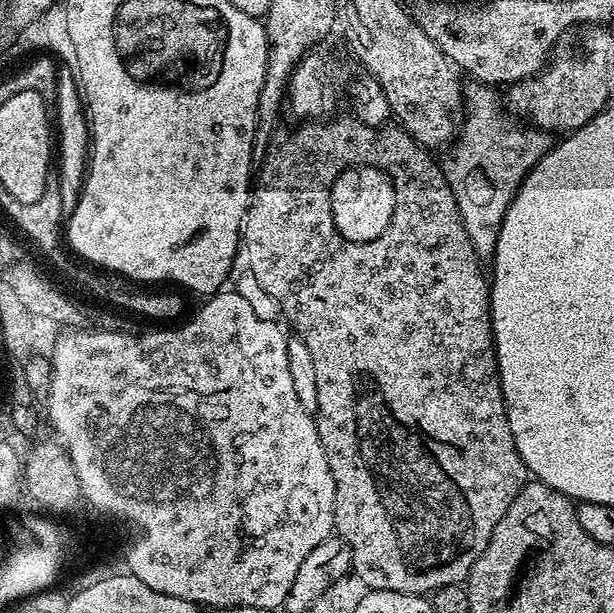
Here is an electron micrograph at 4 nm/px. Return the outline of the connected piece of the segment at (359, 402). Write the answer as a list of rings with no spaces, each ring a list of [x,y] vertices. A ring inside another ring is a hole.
[[[349,116],[349,118],[335,118],[330,117],[328,120],[309,120],[301,126],[298,130],[293,130],[290,134],[278,133],[274,137],[269,146],[269,151],[266,154],[265,162],[259,166],[259,173],[255,178],[255,189],[251,194],[251,201],[248,210],[245,212],[245,221],[241,223],[241,240],[239,243],[240,249],[243,251],[243,262],[247,265],[247,273],[255,276],[255,280],[259,280],[259,285],[275,299],[281,306],[281,313],[284,321],[289,321],[293,325],[292,333],[296,337],[303,340],[303,344],[307,346],[308,351],[311,352],[313,363],[315,363],[315,388],[319,388],[319,396],[317,397],[317,408],[315,417],[317,420],[317,431],[319,432],[319,440],[323,444],[323,452],[327,456],[327,464],[331,468],[331,476],[335,480],[335,508],[333,509],[333,529],[336,537],[342,538],[351,548],[353,553],[353,569],[352,573],[357,574],[359,581],[365,585],[369,590],[386,590],[387,592],[403,592],[404,594],[420,594],[422,596],[432,595],[433,591],[443,588],[444,586],[455,586],[464,583],[469,577],[469,569],[475,564],[475,560],[479,560],[479,556],[483,556],[483,552],[487,548],[487,544],[491,540],[491,536],[495,532],[495,528],[499,524],[499,520],[503,520],[503,516],[507,512],[507,508],[511,508],[511,504],[515,500],[515,496],[519,496],[519,492],[525,487],[526,482],[530,481],[531,475],[529,469],[523,464],[523,460],[519,456],[519,448],[515,448],[515,436],[511,436],[511,424],[507,420],[507,408],[503,400],[503,388],[501,381],[497,375],[497,353],[493,347],[493,315],[489,308],[489,288],[490,283],[481,275],[481,266],[483,266],[482,259],[478,258],[471,236],[467,232],[467,228],[463,224],[463,220],[459,216],[459,208],[455,204],[455,196],[451,192],[451,188],[445,179],[445,172],[440,161],[436,162],[432,158],[434,156],[428,149],[420,145],[408,133],[408,131],[401,128],[397,124],[386,124],[378,128],[369,127],[363,123],[356,116]],[[346,166],[374,166],[385,172],[385,175],[393,180],[393,189],[397,191],[397,206],[393,210],[391,216],[391,224],[383,232],[383,236],[379,236],[370,242],[348,242],[339,231],[335,228],[333,217],[331,216],[331,204],[329,197],[331,196],[331,188],[333,182],[344,172]],[[417,222],[421,222],[421,231],[419,234],[405,234],[405,230],[417,230]]]

